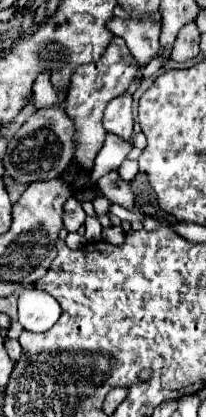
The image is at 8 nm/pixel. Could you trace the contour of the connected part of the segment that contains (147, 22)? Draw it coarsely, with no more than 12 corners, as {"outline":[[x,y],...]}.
{"outline":[[114,16],[108,29],[146,65],[160,49],[160,21]]}

